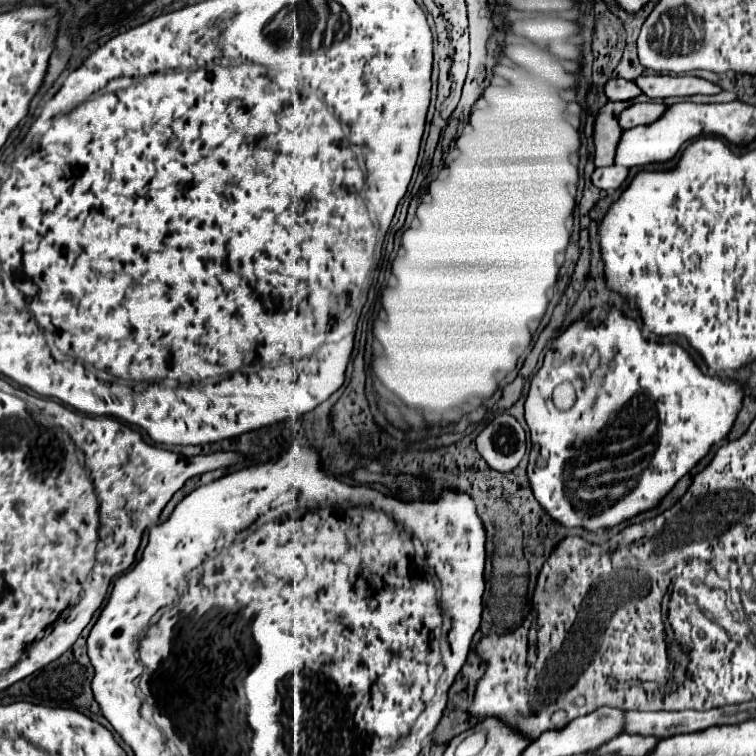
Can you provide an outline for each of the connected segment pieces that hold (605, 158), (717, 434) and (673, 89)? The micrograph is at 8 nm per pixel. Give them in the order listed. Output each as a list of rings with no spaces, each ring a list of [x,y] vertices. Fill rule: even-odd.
[[[606,103],[598,117],[596,117],[596,125],[594,125],[594,145],[596,145],[596,157],[594,157],[594,165],[596,167],[606,167],[614,163],[614,155],[616,155],[616,145],[622,137],[622,127],[618,125],[618,115],[630,107],[632,103]]]
[[[600,305],[552,339],[544,365],[532,377],[524,405],[532,441],[526,469],[530,489],[552,521],[564,527],[582,527],[592,533],[612,529],[654,509],[708,455],[714,443],[726,439],[742,409],[742,399],[744,389],[738,381],[704,375],[678,343],[648,341],[634,319],[626,317],[618,307]],[[592,353],[600,357],[596,369],[588,367]],[[562,381],[572,381],[576,387],[578,399],[570,411],[558,411],[552,403],[552,391]]]
[[[650,75],[638,77],[638,87],[652,99],[666,97],[688,97],[688,95],[716,95],[722,89],[716,83],[710,83],[692,75]]]

